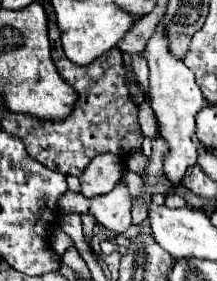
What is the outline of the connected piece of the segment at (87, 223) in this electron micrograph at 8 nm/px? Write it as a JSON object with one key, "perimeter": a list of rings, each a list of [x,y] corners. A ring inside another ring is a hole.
{"perimeter":[[[82,214],[80,216],[82,219],[83,234],[84,234],[85,240],[91,248],[92,247],[91,240],[93,237],[93,228],[96,224],[96,220],[94,219],[94,217],[92,217],[92,215]]]}

